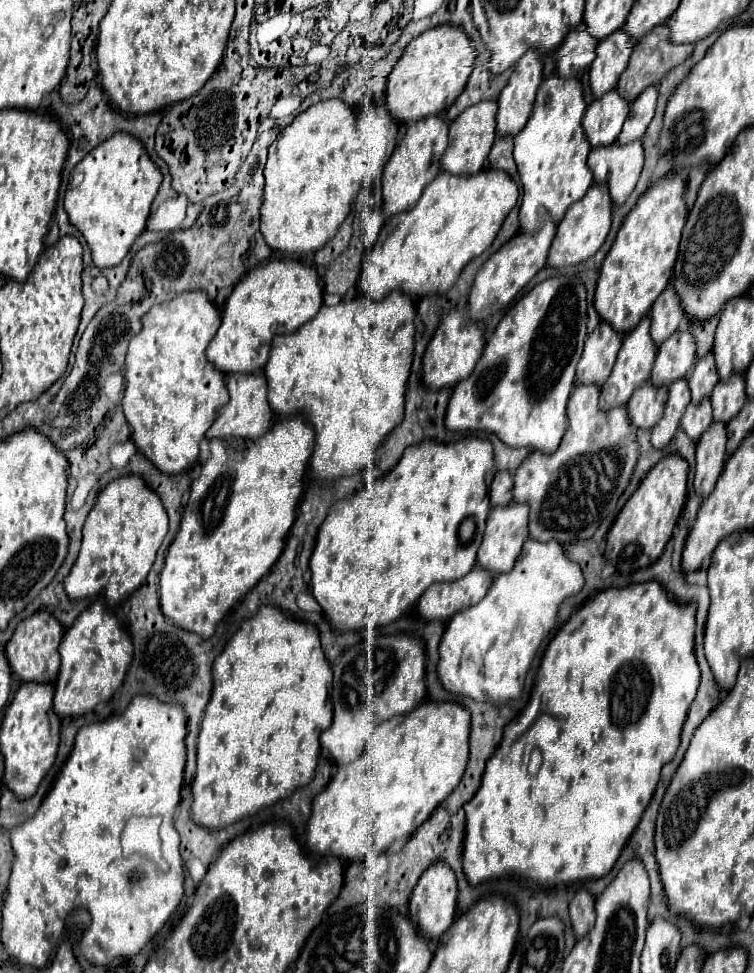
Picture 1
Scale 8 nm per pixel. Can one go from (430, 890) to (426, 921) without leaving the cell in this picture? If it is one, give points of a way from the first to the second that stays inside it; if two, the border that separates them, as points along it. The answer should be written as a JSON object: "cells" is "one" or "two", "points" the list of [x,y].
{"cells":"one","points":[[434,906]]}

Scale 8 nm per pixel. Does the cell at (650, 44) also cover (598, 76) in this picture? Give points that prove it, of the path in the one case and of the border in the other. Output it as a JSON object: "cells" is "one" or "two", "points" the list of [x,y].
{"cells":"two","points":[[617,88],[620,76],[624,74],[625,69],[628,67],[628,62],[631,58],[633,47],[636,45],[636,40]]}

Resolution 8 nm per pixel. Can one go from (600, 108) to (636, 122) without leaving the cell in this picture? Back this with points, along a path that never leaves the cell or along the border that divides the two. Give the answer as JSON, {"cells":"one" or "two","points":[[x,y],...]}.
{"cells":"two","points":[[617,142],[619,133],[621,133],[621,129],[630,113],[630,102]]}

